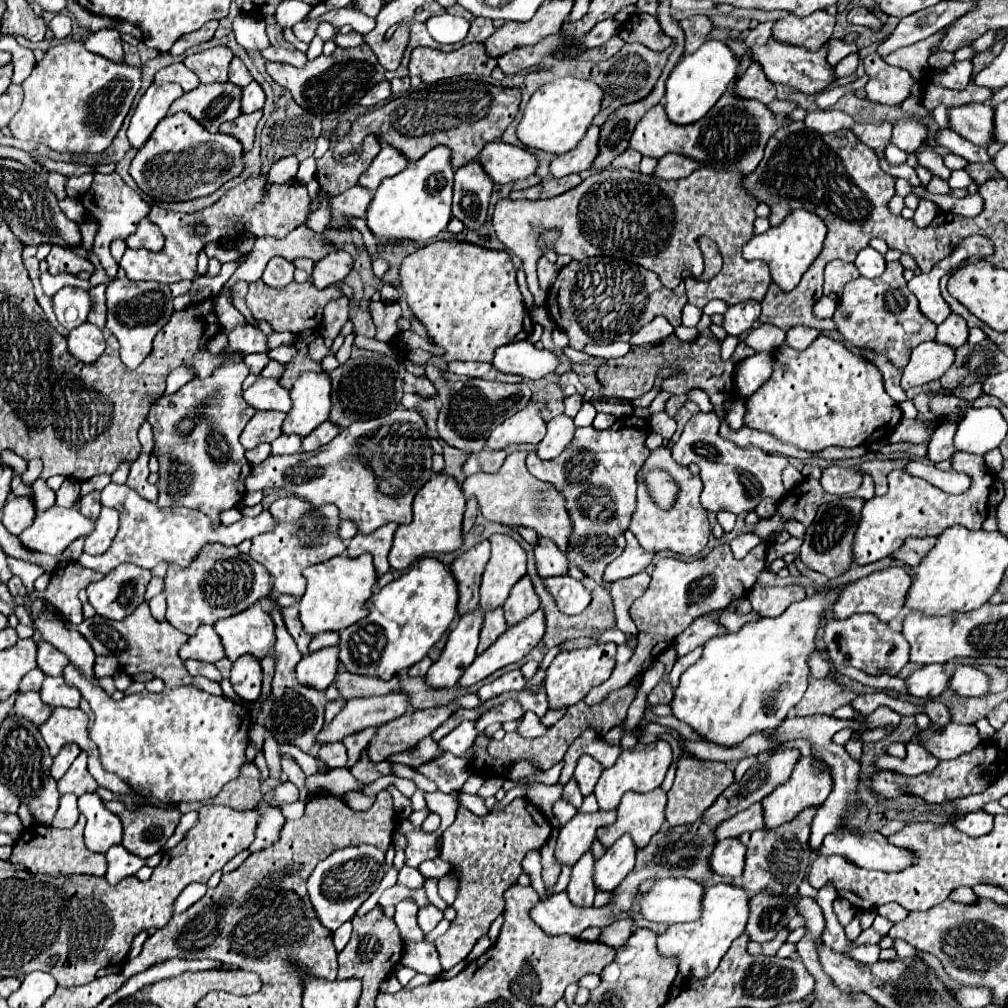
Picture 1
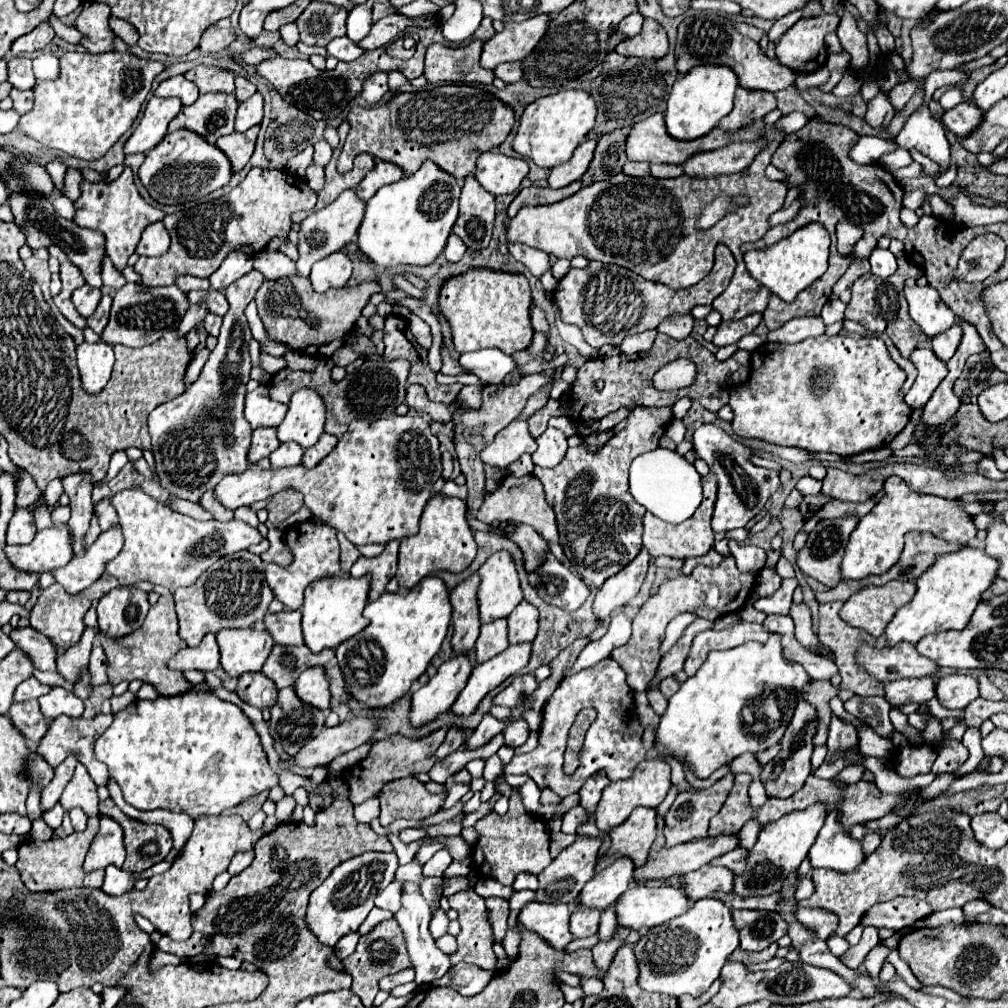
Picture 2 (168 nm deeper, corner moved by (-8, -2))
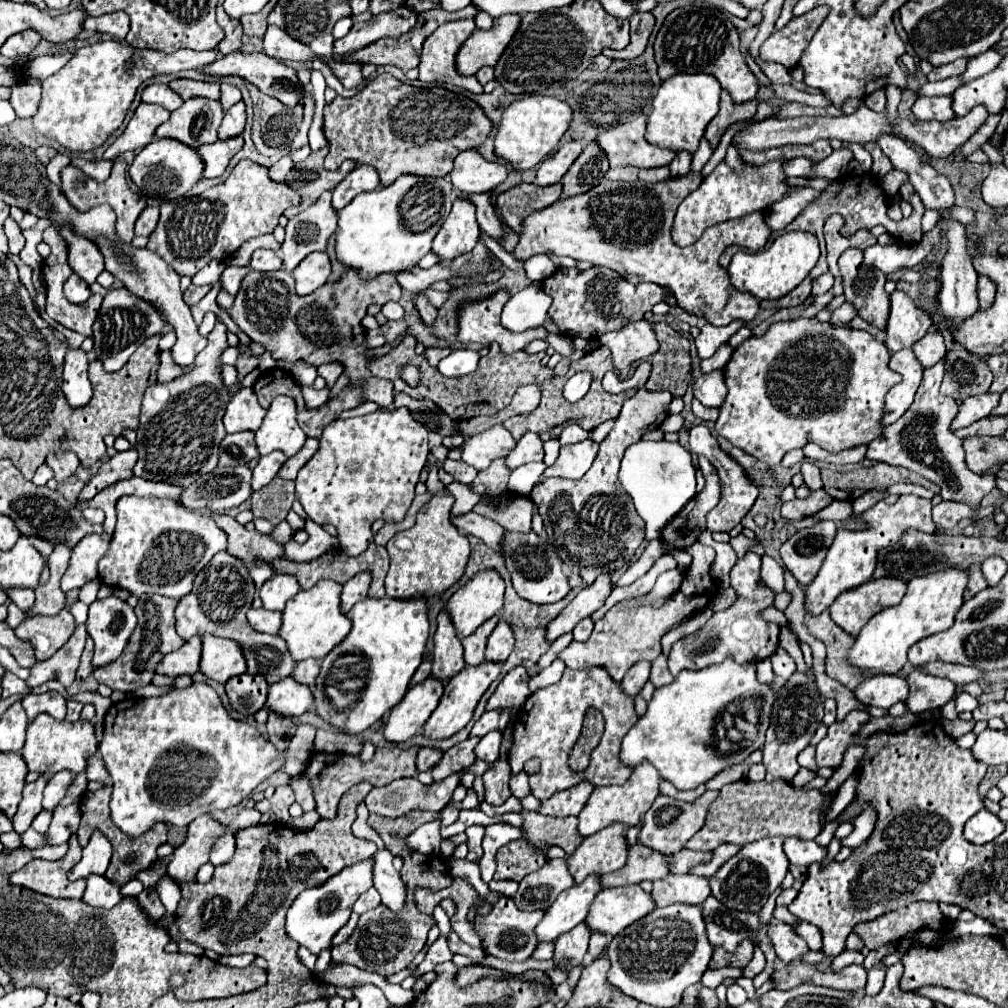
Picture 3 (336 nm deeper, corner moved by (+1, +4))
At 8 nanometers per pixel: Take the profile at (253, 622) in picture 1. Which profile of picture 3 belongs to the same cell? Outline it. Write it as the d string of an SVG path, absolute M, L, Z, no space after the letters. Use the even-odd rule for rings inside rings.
M203 635L201 671L219 683L227 683L227 679L245 673L247 663L239 643L225 637L219 639L215 635Z

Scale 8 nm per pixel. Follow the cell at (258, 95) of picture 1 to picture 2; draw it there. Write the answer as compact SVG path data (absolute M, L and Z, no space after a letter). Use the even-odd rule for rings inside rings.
M254 93L248 101L244 101L238 107L236 115L236 131L248 131L250 127L258 125L262 121L262 109L264 109L264 99L260 93Z

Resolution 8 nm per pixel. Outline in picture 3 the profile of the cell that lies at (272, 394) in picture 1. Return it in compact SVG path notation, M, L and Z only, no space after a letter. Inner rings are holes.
M243 387L231 397L223 423L225 423L227 433L237 433L237 431L247 431L247 429L255 431L263 423L265 413L267 409L259 405L253 387Z

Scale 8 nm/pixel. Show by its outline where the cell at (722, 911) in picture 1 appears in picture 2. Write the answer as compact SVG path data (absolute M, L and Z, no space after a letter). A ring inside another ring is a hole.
M700 899L690 909L662 925L642 933L634 947L638 961L638 985L648 993L700 997L718 979L728 955L738 947L730 909L718 899Z

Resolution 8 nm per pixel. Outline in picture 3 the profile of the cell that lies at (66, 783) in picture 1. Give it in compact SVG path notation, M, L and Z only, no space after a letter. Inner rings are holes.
M65 769L65 771L55 773L55 775L49 779L47 787L45 787L43 809L53 811L53 809L59 805L59 801L67 795L67 791L69 791L69 787L71 787L71 783L73 783L73 779L75 779L75 775L73 775L71 771L67 771L67 769Z

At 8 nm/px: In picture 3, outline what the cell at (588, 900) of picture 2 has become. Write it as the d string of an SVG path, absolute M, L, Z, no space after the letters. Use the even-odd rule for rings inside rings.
M591 875L583 883L573 885L571 889L563 891L557 901L547 909L543 921L537 925L535 933L539 941L555 941L557 935L565 933L567 929L573 929L577 923L585 921L587 909L591 907L591 901L595 893L601 891L599 887L601 875Z

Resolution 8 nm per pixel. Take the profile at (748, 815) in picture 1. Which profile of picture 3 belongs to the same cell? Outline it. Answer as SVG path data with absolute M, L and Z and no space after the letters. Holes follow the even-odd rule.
M635 843L633 847L629 847L629 859L627 859L625 867L603 875L601 885L619 887L619 885L641 883L645 879L649 879L649 881L663 879L671 871L671 865L667 865L667 857L671 857L671 855L655 853L653 849L647 849L647 845Z

